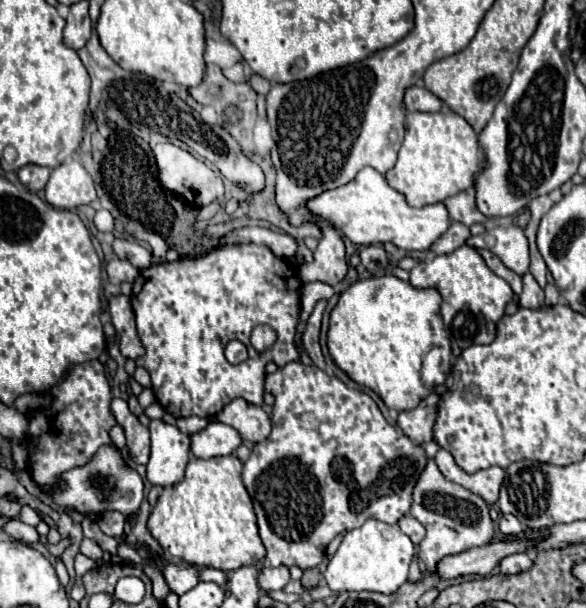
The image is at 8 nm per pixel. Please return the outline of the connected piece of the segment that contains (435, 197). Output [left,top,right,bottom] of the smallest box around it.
[384,110,478,208]

